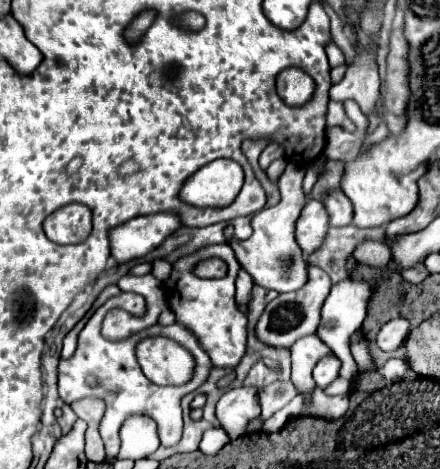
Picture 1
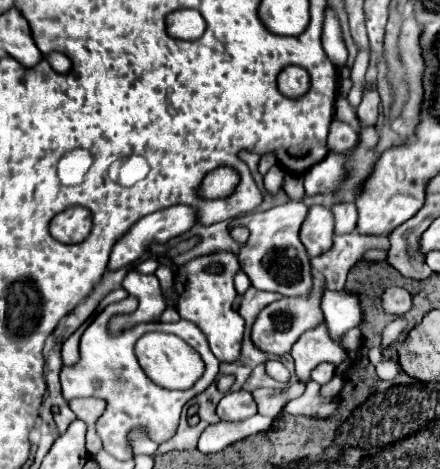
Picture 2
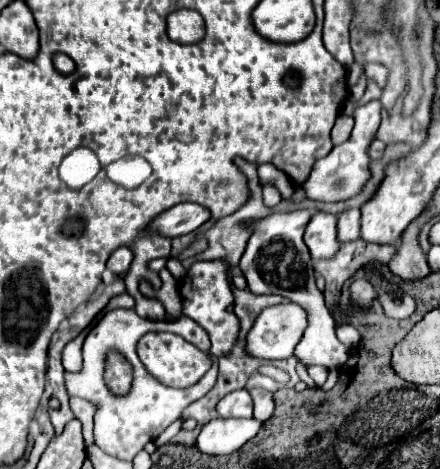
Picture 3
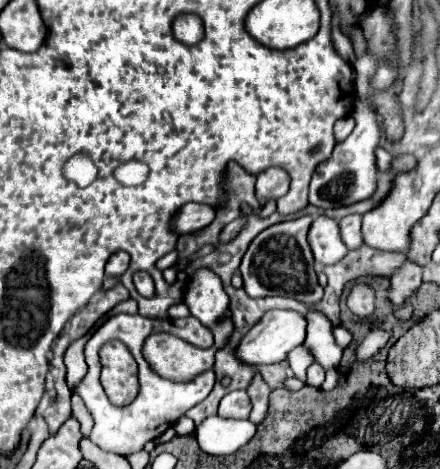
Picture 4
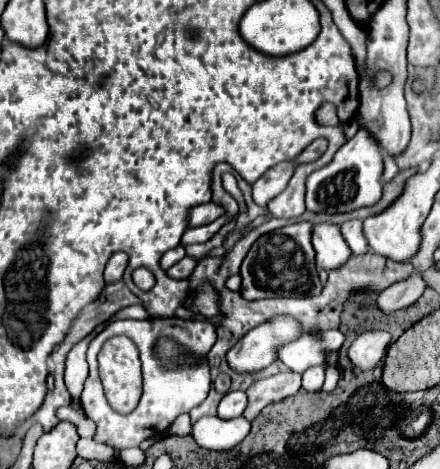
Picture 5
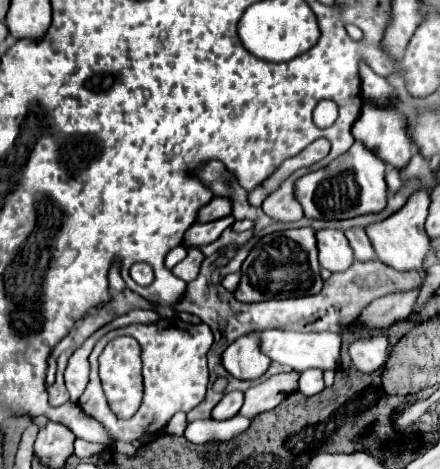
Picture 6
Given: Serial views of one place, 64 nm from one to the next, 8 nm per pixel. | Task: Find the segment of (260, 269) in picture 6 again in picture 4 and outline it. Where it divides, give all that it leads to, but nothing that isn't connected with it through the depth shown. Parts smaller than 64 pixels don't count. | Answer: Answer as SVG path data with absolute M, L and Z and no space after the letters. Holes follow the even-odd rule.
M298 216L284 220L262 230L248 246L240 272L244 278L244 290L252 298L262 296L290 296L304 304L316 304L322 300L322 288L314 272L314 258L306 240L312 216Z

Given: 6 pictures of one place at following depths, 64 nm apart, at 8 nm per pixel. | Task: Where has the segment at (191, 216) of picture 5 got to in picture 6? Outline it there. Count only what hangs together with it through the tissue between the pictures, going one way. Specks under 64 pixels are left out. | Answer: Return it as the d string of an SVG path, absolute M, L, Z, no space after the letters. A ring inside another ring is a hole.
M212 198L206 206L202 206L198 210L198 218L196 222L212 222L212 220L220 220L224 216L230 214L230 202L228 198Z

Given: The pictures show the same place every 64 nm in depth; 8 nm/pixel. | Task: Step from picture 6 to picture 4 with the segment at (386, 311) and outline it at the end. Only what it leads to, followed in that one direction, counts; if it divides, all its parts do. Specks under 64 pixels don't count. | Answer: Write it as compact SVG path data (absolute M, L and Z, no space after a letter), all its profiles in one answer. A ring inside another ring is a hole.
M406 258L406 262L400 268L396 268L396 272L390 280L388 299L394 305L401 306L418 290L418 286L422 284L422 276L422 266L418 266L410 258Z

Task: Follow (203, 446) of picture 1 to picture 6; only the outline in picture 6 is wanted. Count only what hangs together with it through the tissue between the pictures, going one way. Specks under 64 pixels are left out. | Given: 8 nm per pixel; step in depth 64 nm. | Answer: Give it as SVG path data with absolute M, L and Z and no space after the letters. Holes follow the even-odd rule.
M240 414L234 418L228 418L226 422L206 418L206 420L190 422L186 426L184 436L194 444L220 444L236 438L238 434L248 430L248 426L250 426L250 420Z

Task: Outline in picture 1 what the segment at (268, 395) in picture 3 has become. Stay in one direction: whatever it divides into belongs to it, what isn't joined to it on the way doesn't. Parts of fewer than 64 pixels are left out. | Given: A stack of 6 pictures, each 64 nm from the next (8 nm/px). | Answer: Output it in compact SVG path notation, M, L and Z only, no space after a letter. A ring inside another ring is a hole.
M276 380L270 386L264 386L258 390L260 406L262 406L262 418L270 418L274 412L282 410L292 398L296 396L296 388L292 382Z

